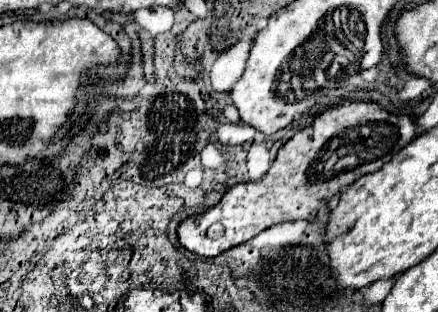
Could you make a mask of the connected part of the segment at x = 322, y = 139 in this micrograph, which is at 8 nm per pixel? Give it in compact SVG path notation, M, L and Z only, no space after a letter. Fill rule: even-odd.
M342 100L342 102L334 104L332 108L328 108L324 114L320 114L312 126L306 126L298 134L294 134L278 150L276 160L272 162L270 170L266 172L266 176L260 182L244 182L240 186L236 184L234 188L230 188L224 194L224 198L214 208L208 208L196 220L194 218L184 220L178 226L180 244L194 254L212 258L232 246L252 240L256 234L260 234L262 230L266 230L274 224L288 222L288 220L292 222L292 220L300 220L300 218L314 220L318 216L320 208L324 208L334 194L342 192L342 188L350 186L360 176L376 172L376 156L386 164L392 160L392 156L396 152L400 152L400 148L408 146L414 138L416 138L416 118L412 114L390 114L380 104L370 102L370 100ZM342 158L352 160L354 166L340 170Z

